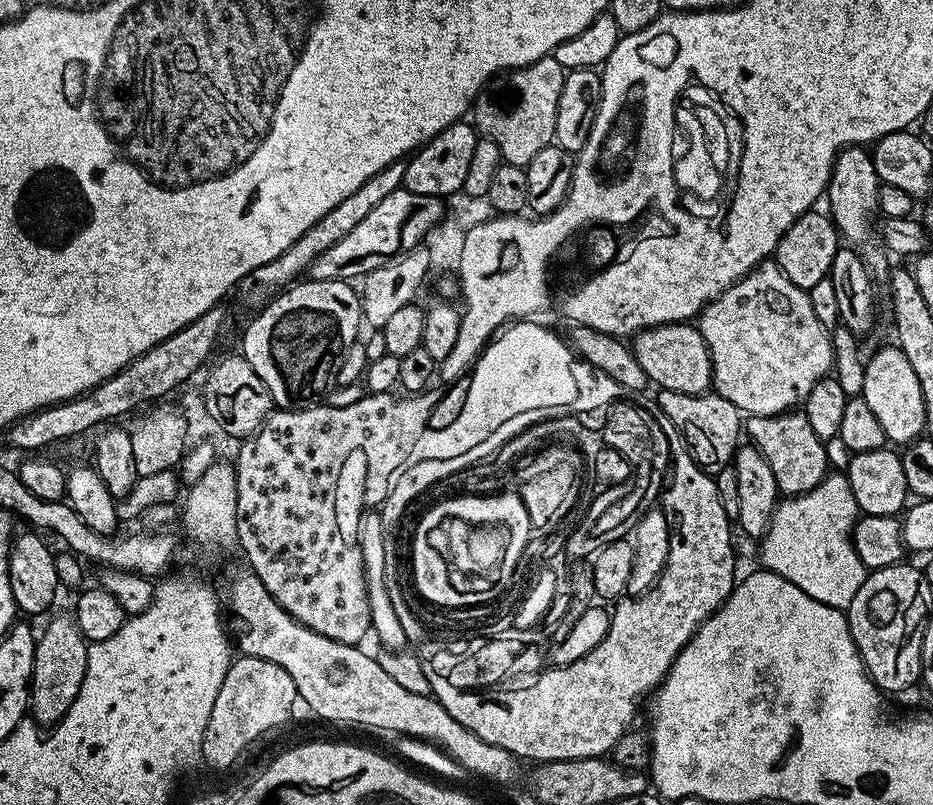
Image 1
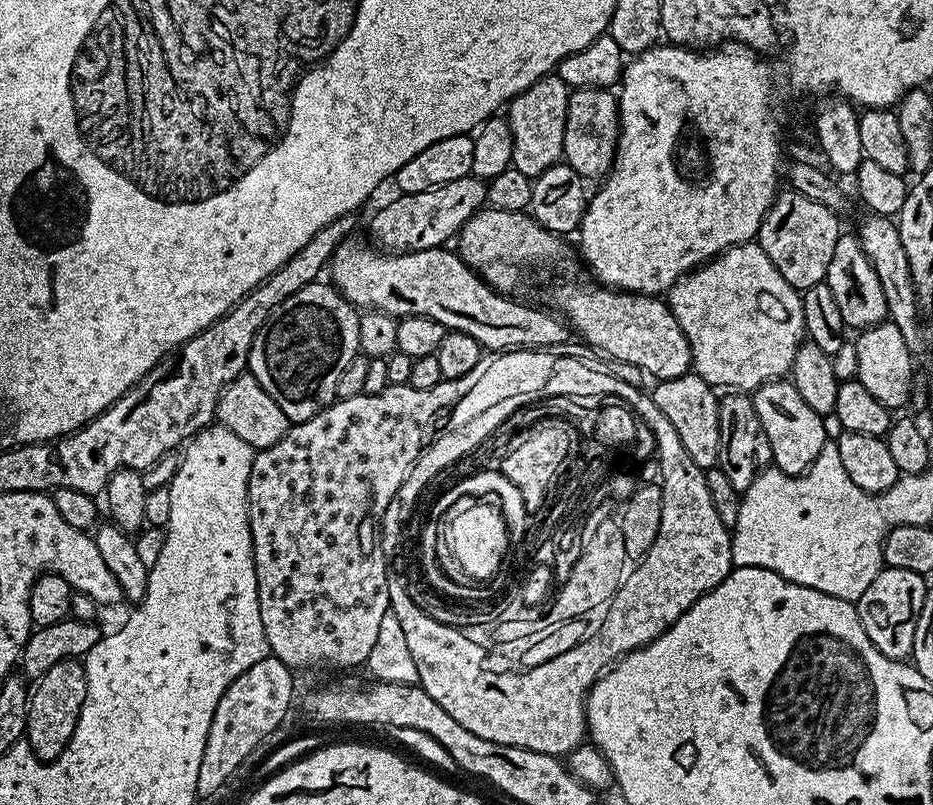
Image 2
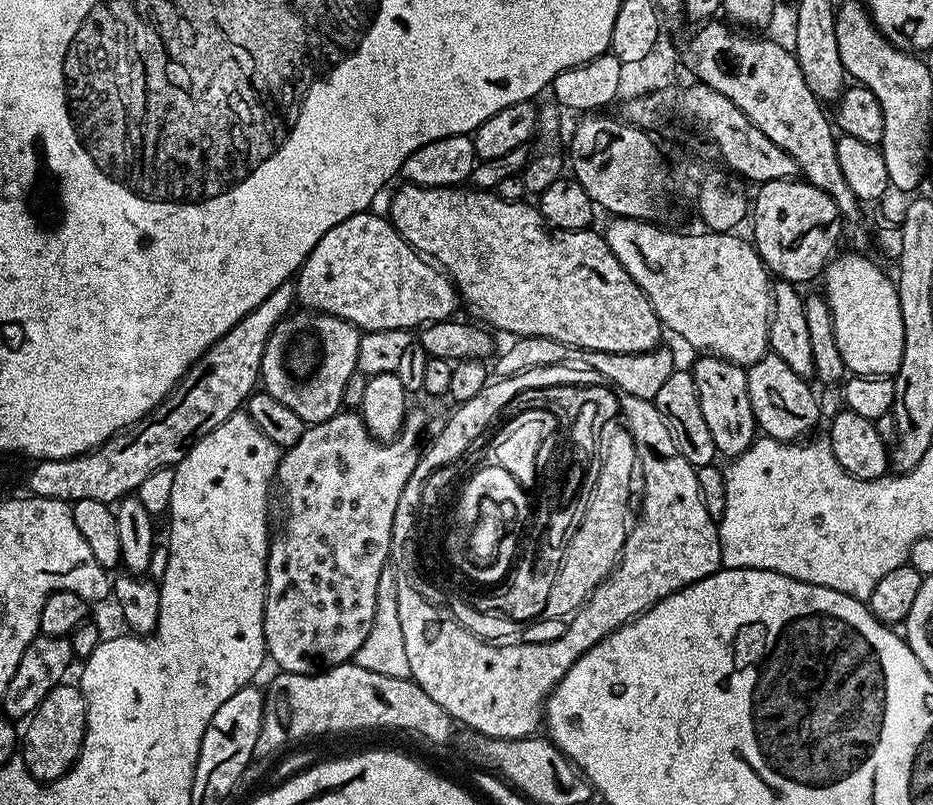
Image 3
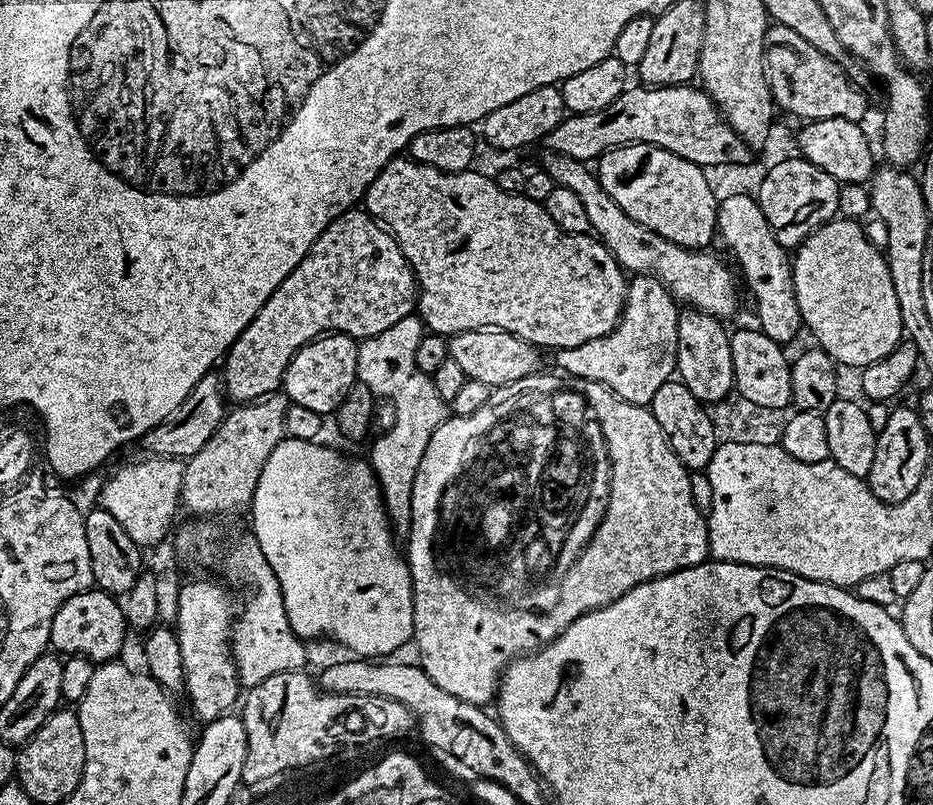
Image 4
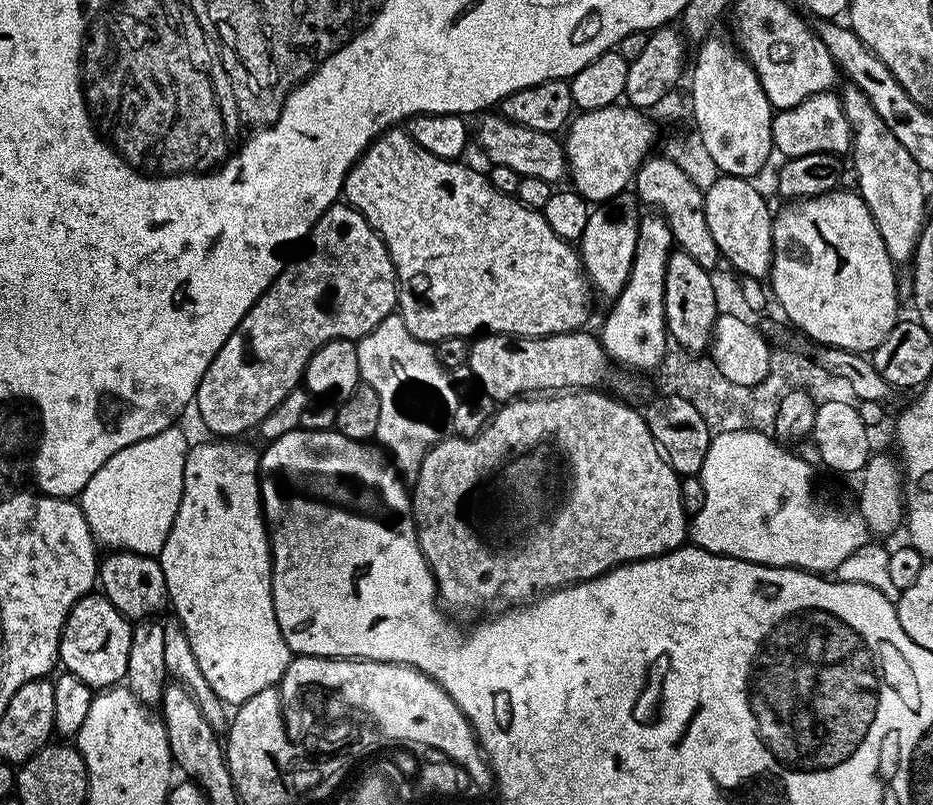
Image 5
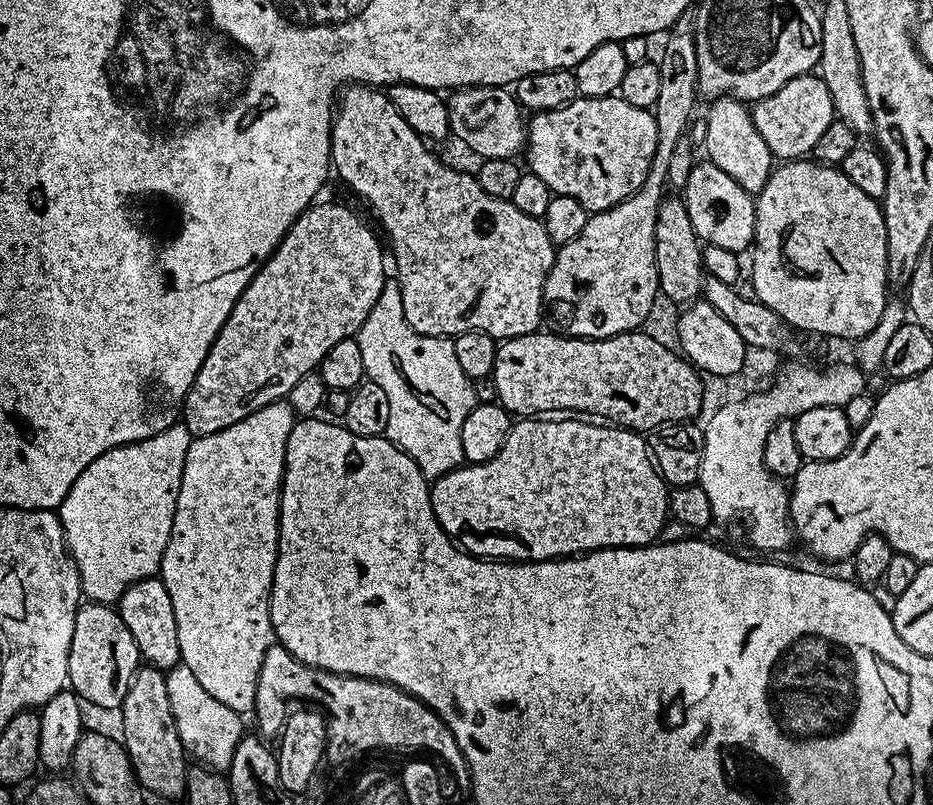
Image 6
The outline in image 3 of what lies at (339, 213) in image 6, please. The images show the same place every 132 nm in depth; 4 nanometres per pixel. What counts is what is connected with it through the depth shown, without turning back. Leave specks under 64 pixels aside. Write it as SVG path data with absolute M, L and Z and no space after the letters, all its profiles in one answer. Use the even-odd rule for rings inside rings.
M376 210L359 212L346 222L338 222L314 246L295 277L296 299L305 309L337 316L364 332L382 330L419 329L434 320L447 320L458 305L458 293L451 280L437 265L421 256L400 237L387 215L379 216Z

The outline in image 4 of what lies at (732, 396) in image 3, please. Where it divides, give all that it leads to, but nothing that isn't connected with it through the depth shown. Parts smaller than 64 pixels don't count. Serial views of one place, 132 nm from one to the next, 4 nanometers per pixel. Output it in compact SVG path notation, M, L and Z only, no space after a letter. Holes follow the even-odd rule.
M684 310L680 313L676 372L678 373L678 379L690 390L690 394L694 394L694 398L698 398L701 404L705 406L719 404L721 400L729 399L734 392L734 358L730 358L732 337L729 329L724 329L724 324L725 321L721 317L711 316L705 312Z

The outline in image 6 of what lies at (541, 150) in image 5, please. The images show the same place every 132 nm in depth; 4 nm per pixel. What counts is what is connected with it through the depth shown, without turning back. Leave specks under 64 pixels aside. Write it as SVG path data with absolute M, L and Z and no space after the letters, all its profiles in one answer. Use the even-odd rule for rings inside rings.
M507 87L457 88L447 97L446 103L450 114L451 135L457 136L476 158L510 160L525 151L526 116L515 95Z

